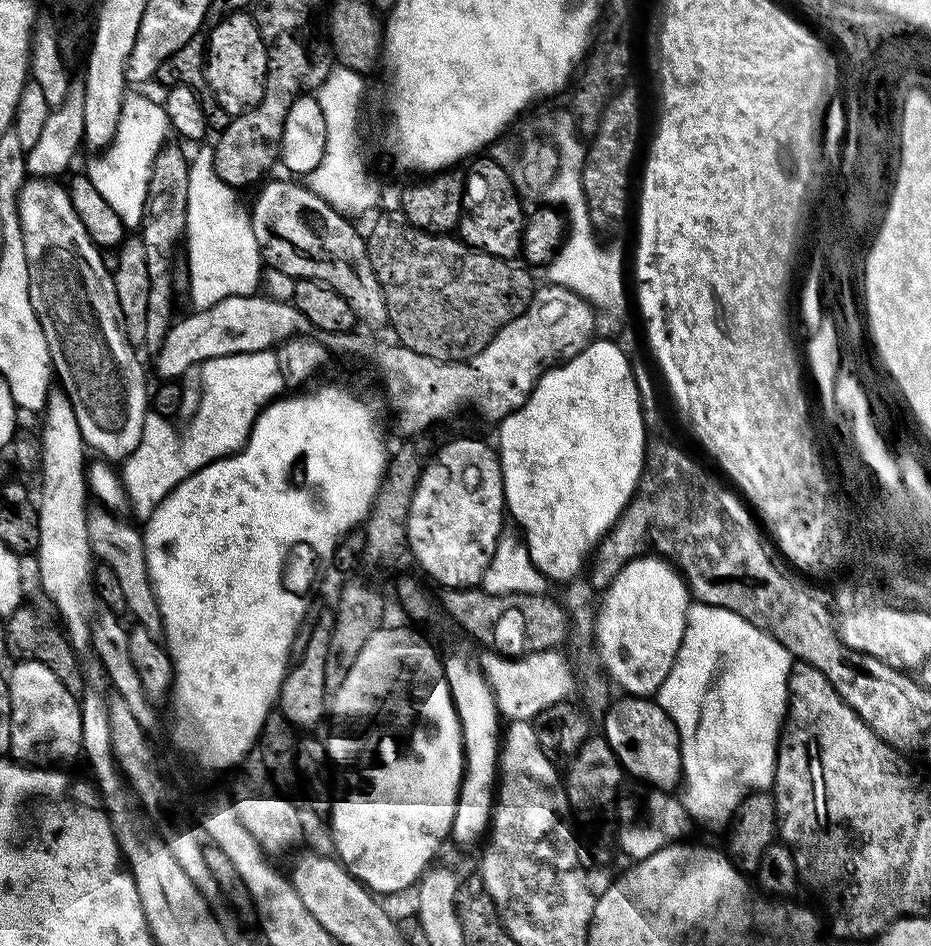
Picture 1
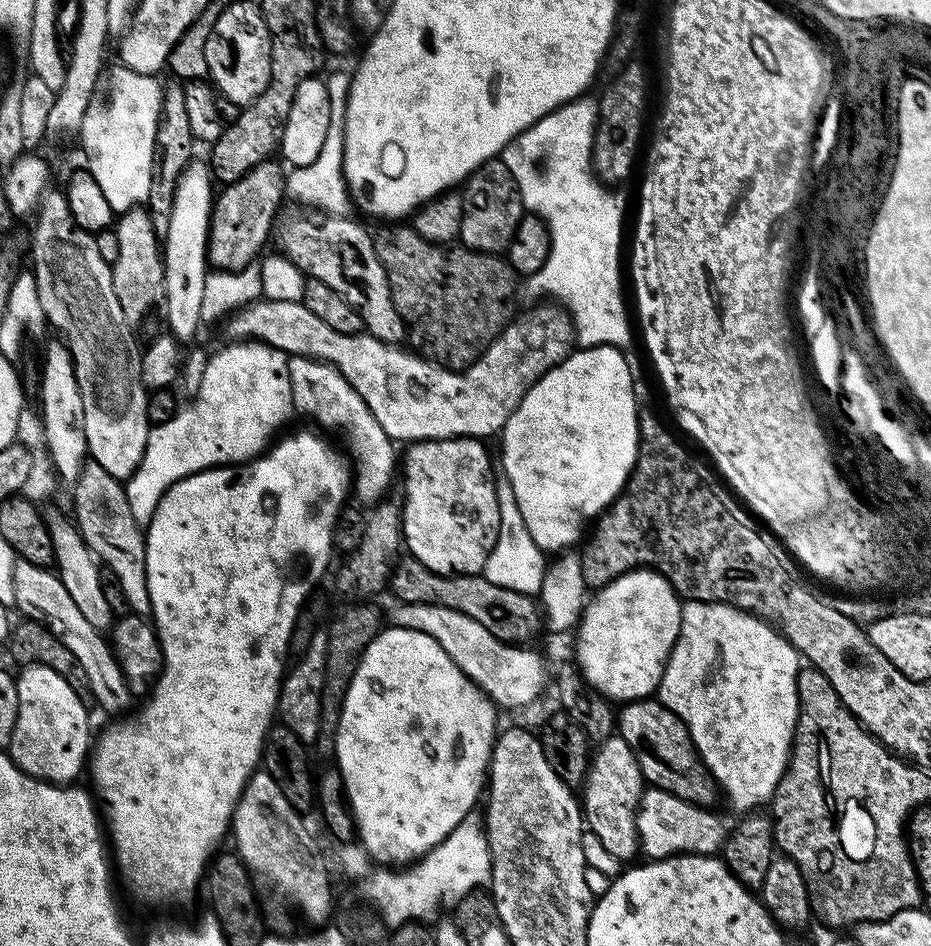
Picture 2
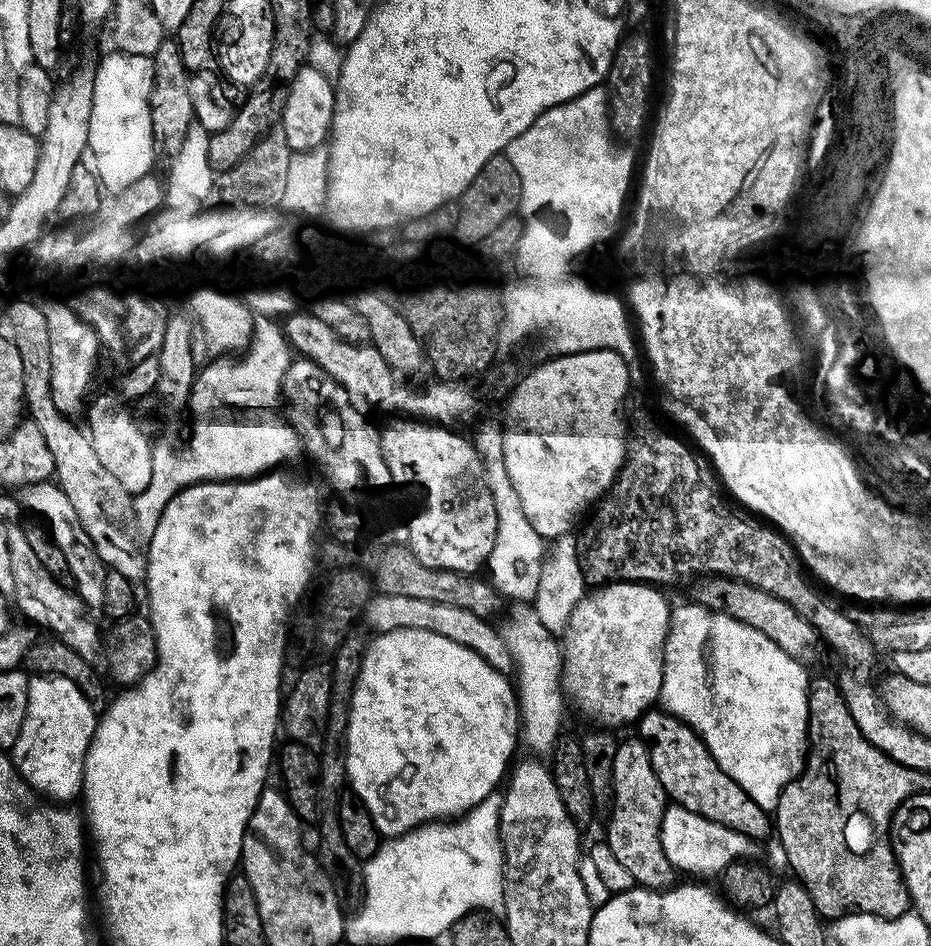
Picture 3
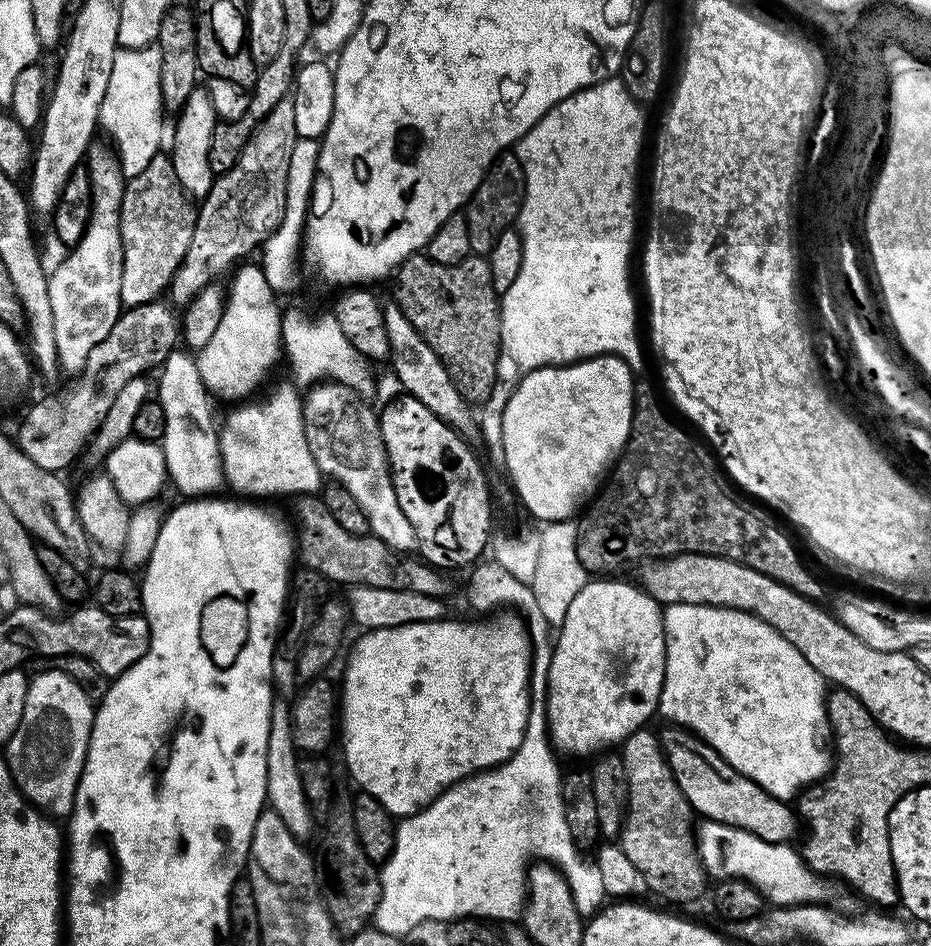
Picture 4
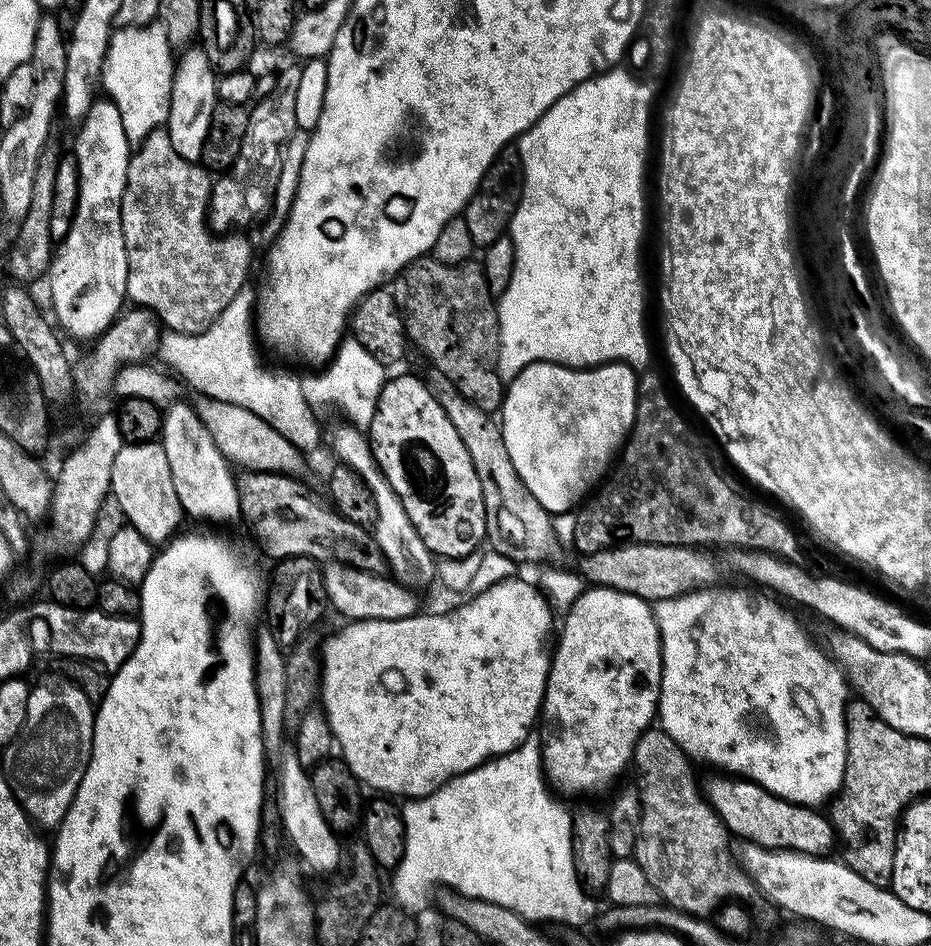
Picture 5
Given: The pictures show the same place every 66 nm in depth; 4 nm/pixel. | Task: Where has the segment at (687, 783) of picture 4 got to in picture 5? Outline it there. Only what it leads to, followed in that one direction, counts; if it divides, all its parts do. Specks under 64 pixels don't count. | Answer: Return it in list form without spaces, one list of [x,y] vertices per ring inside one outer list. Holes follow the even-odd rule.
[[[716,774],[708,781],[703,781],[702,791],[708,805],[718,814],[718,818],[728,827],[733,837],[741,836],[741,841],[756,844],[760,848],[771,848],[777,852],[801,852],[807,856],[827,857],[832,848],[832,843],[837,843],[836,829],[832,827],[832,821],[824,816],[815,807],[807,804],[791,804],[788,800],[778,798],[770,794],[762,786],[758,786],[752,780],[733,778],[728,774]]]

